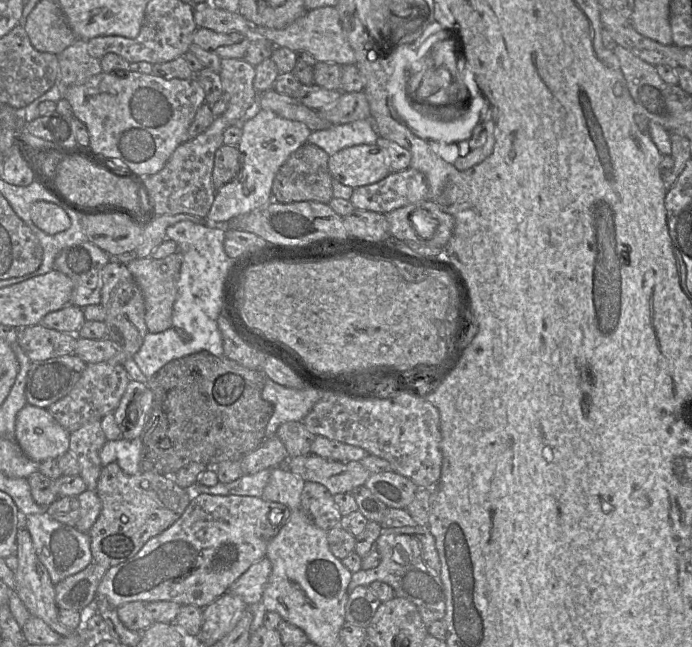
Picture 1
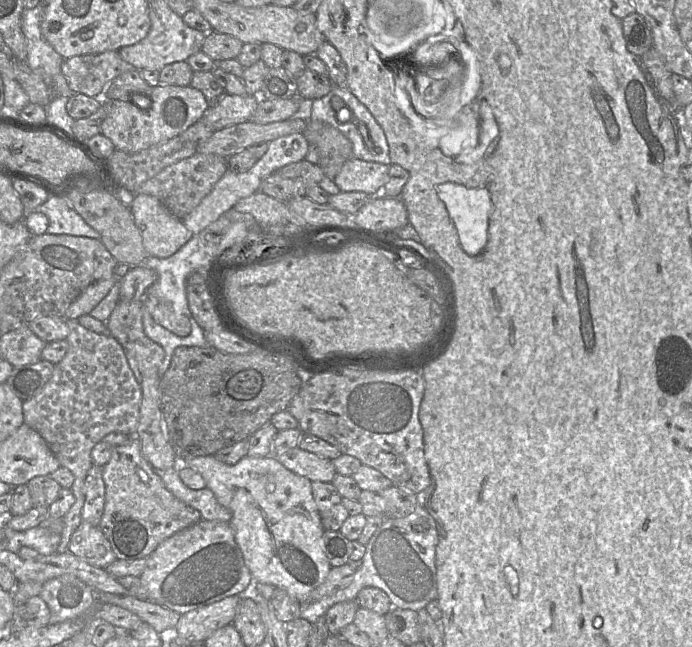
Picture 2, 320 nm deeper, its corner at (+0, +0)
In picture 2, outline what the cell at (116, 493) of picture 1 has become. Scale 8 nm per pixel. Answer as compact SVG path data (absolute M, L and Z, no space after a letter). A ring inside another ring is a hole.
M136 435L113 449L110 460L103 467L103 481L105 483L105 505L98 527L109 541L117 560L148 557L161 542L202 519L199 511L177 499L166 488L163 479L153 471L150 463L142 455L141 444ZM137 468L143 469L149 475L148 483L141 480Z

